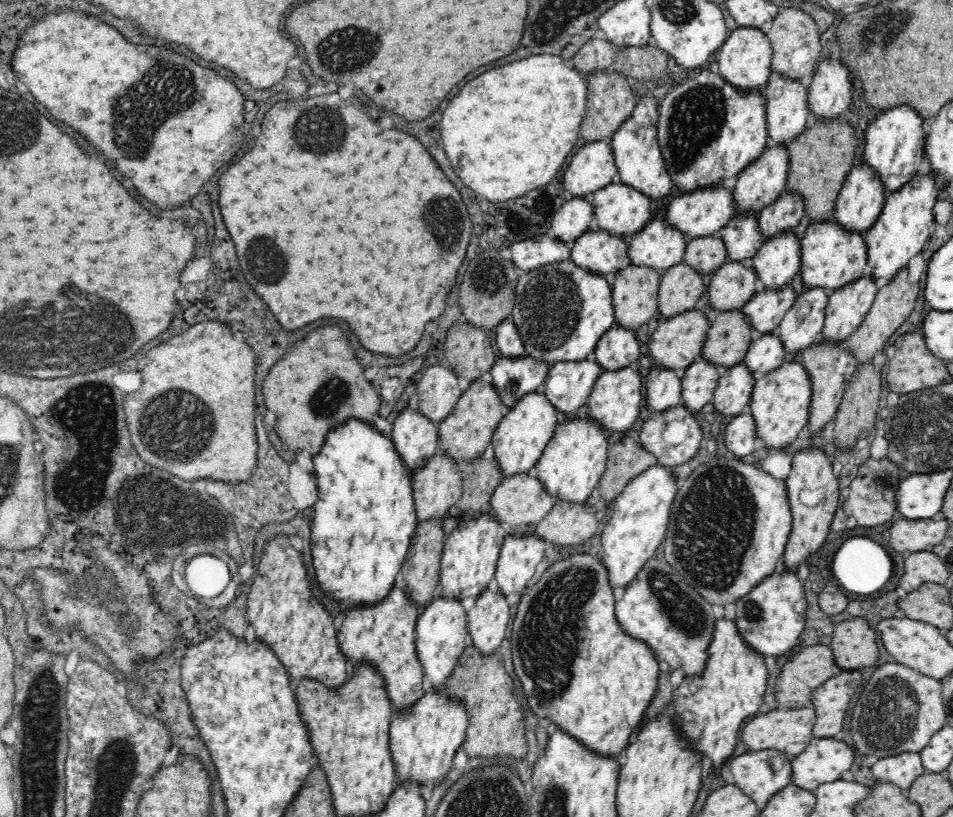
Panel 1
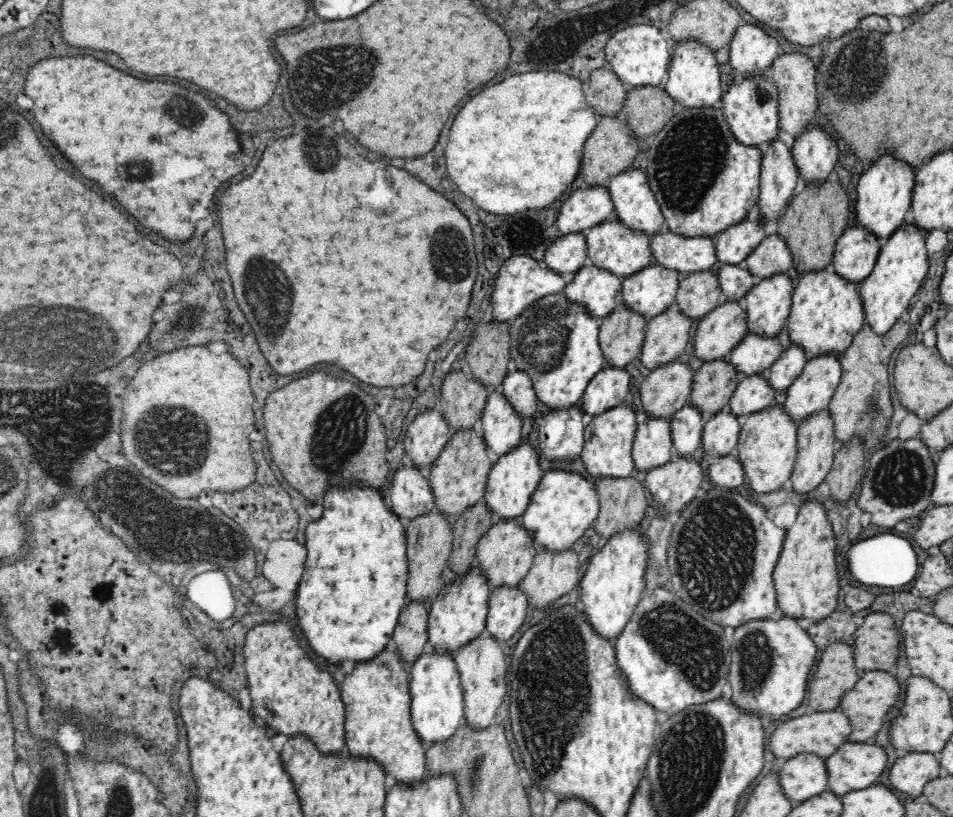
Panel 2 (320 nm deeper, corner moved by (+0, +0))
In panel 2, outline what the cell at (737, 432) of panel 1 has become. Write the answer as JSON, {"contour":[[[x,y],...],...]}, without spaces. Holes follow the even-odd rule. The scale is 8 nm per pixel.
{"contour":[[[737,454],[712,458],[708,467],[708,477],[713,486],[724,489],[736,489],[745,481]]]}

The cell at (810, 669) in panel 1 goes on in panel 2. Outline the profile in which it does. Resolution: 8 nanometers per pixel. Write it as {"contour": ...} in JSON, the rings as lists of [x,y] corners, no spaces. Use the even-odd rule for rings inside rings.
{"contour":[[[832,643],[820,656],[807,686],[808,704],[815,711],[834,711],[842,696],[858,682],[852,644]]]}

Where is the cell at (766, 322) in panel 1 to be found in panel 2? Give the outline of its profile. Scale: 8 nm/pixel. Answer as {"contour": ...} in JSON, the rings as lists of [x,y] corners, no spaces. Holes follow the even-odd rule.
{"contour":[[[750,333],[736,345],[728,360],[743,380],[752,376],[766,376],[770,366],[781,354],[778,337],[764,338]]]}

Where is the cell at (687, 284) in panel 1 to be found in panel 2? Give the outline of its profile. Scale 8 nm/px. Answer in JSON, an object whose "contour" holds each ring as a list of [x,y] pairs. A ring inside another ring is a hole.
{"contour":[[[676,304],[655,319],[647,321],[644,342],[639,357],[650,372],[674,364],[688,346],[692,321],[677,310]]]}

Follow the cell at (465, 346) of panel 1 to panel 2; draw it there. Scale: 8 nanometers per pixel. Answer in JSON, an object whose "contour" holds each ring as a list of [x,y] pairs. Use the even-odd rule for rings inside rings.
{"contour":[[[462,371],[447,374],[441,391],[442,394],[438,411],[446,419],[446,424],[450,427],[453,434],[472,429],[475,422],[482,418],[489,393],[486,387],[480,385],[480,382],[477,382],[471,374],[464,374]]]}

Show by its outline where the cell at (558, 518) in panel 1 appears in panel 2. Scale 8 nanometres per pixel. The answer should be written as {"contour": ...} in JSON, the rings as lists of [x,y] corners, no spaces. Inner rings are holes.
{"contour":[[[572,549],[557,553],[538,550],[528,574],[518,586],[528,605],[544,610],[574,590],[580,582],[578,559]]]}

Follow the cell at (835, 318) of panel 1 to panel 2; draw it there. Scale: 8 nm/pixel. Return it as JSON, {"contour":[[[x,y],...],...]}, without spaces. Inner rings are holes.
{"contour":[[[834,355],[810,359],[796,382],[788,388],[783,409],[797,428],[810,415],[829,410],[832,396],[841,382],[839,359]]]}

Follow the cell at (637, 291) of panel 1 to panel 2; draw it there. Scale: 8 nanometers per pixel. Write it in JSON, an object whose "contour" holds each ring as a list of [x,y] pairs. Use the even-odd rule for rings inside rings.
{"contour":[[[622,304],[600,325],[600,350],[606,367],[624,370],[641,354],[647,320]]]}

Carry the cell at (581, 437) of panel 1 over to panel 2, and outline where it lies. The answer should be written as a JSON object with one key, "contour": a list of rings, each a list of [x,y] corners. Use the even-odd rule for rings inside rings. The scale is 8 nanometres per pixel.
{"contour":[[[548,471],[540,481],[538,488],[532,495],[527,512],[522,517],[522,527],[526,529],[528,535],[534,539],[537,550],[546,549],[552,553],[567,551],[580,539],[581,536],[592,529],[594,521],[599,514],[599,500],[596,492],[596,485],[590,483],[586,476],[564,471]]]}

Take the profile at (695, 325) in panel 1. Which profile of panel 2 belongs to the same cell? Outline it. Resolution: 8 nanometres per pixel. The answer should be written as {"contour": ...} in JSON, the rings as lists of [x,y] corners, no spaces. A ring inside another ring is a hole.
{"contour":[[[679,360],[652,370],[640,386],[642,410],[647,419],[670,422],[676,412],[689,404],[693,377],[693,371]]]}

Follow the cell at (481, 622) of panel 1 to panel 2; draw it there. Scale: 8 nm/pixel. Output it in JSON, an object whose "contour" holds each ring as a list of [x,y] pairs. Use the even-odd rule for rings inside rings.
{"contour":[[[484,634],[465,644],[453,656],[460,677],[460,686],[464,693],[464,718],[465,726],[474,731],[485,731],[494,726],[496,712],[502,704],[509,683],[506,682],[506,656],[502,653],[502,645],[492,635],[484,638]]]}

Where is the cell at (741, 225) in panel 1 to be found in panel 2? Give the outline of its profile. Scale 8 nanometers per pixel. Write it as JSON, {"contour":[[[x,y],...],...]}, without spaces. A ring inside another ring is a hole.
{"contour":[[[726,264],[720,268],[717,277],[723,302],[742,302],[743,296],[759,283],[744,265]]]}

